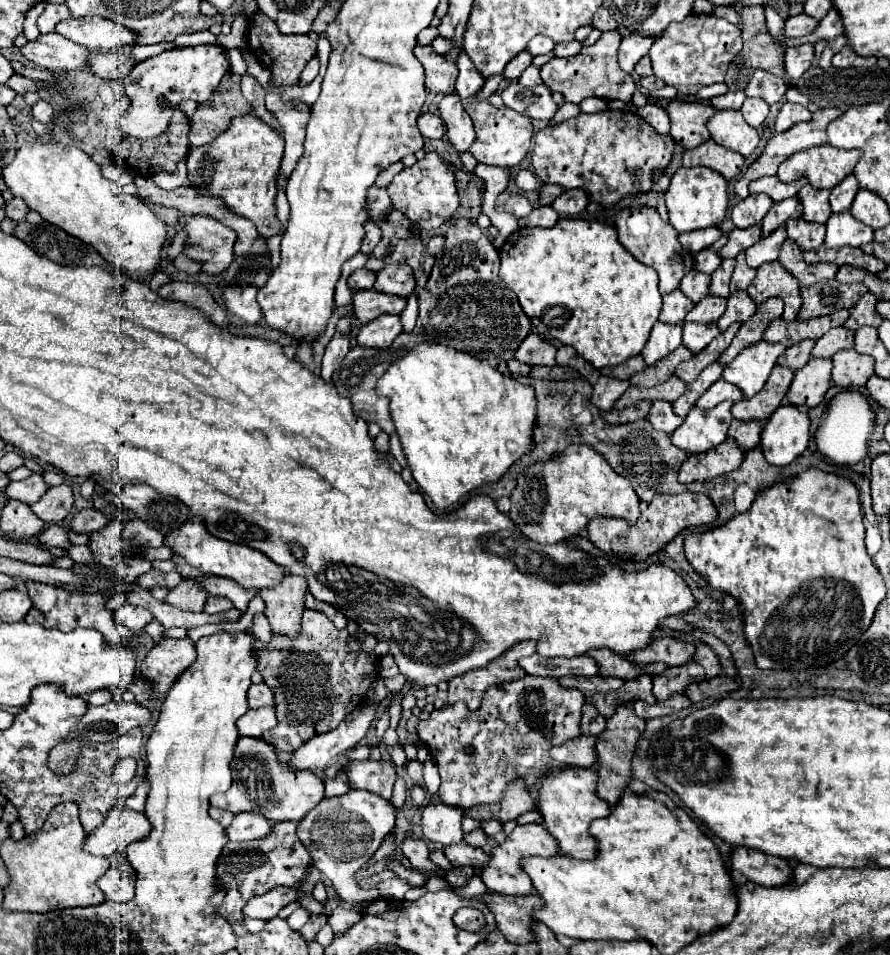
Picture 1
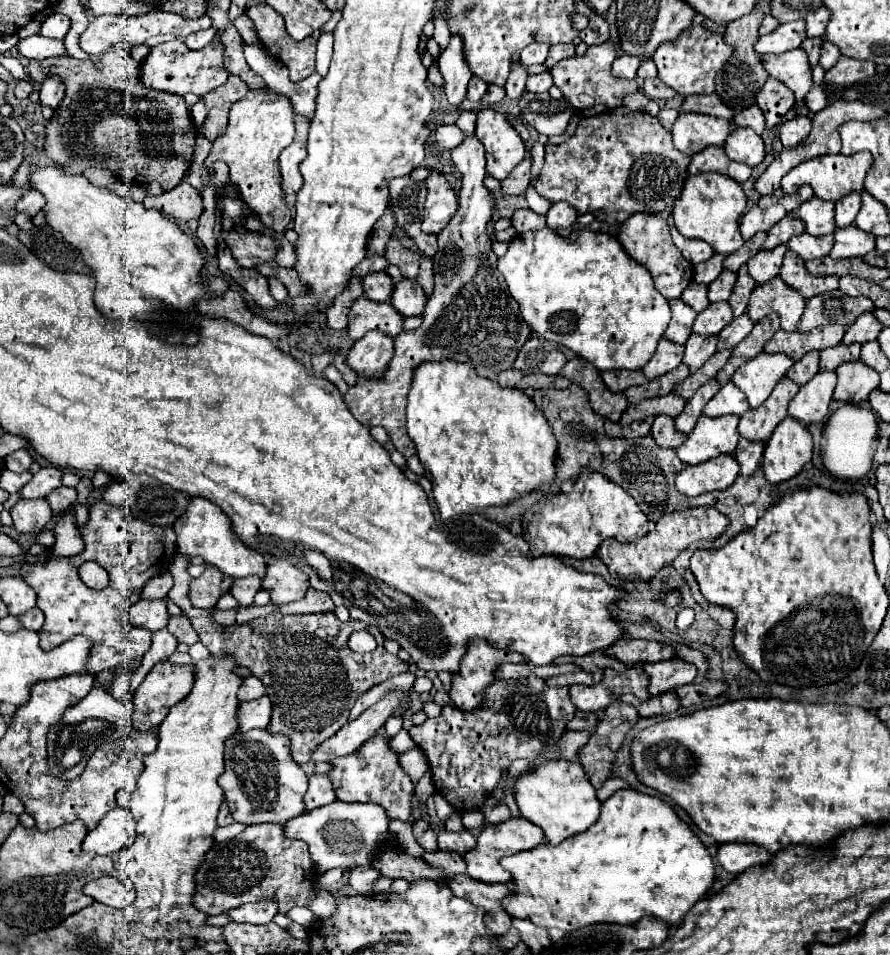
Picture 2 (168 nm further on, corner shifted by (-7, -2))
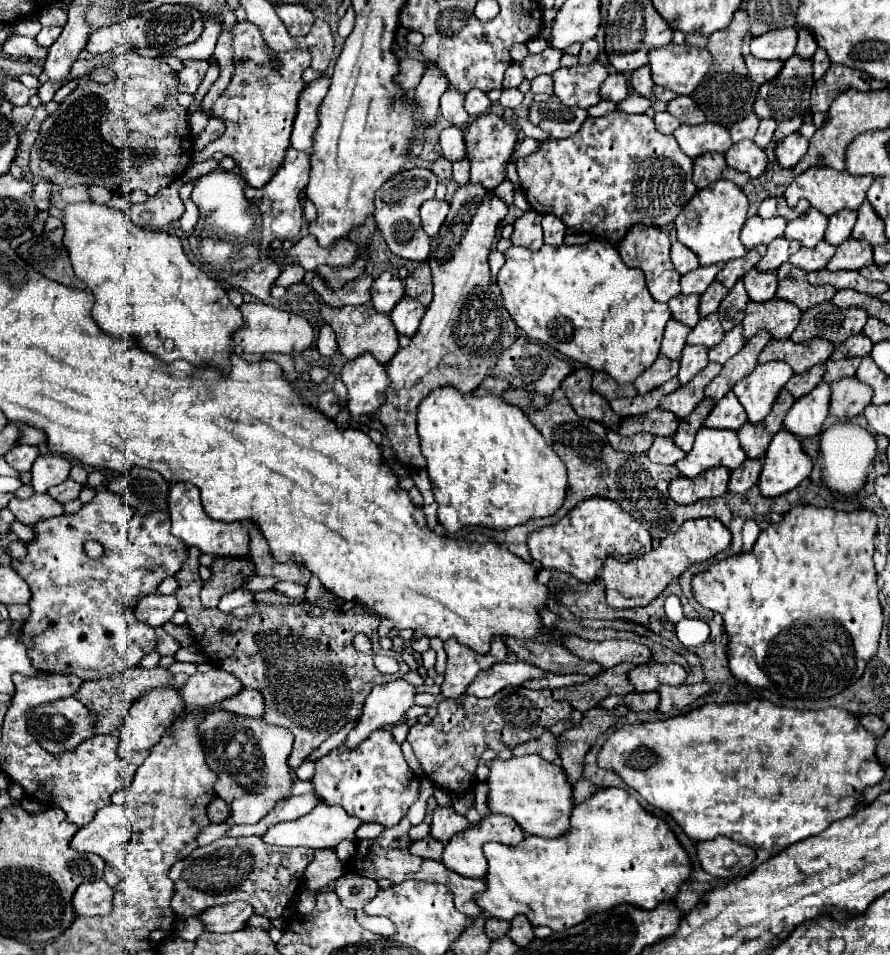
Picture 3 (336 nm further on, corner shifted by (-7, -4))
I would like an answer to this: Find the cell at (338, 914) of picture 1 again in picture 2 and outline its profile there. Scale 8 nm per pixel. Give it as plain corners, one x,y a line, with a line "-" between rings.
315,885
315,895
317,895
317,899
315,899
315,901
309,901
307,907
309,907
319,919
329,919
331,915
335,915
335,897
333,897
329,891
321,889
319,885

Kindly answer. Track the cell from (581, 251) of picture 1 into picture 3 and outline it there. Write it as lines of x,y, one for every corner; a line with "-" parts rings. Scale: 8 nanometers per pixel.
593,239
587,245
561,247
543,245
539,251
509,247
497,281
511,319
527,333
529,339
547,343
585,367
605,371
619,385
633,383
659,355
661,337
665,323
671,319
671,311
665,303
657,303
651,297
643,271
623,265
617,249
607,241

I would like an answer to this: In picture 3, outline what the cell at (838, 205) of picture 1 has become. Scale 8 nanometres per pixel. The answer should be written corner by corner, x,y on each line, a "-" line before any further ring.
843,209
835,215
831,215
827,231
825,231
825,239
831,245
839,247
845,239
851,237
851,229
855,225
855,219
857,219
857,211
849,211
849,209

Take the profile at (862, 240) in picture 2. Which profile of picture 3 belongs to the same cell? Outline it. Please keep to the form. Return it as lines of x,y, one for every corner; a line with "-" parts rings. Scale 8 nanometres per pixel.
847,239
837,247
837,253
827,263
829,271
859,271
867,265
873,265
873,249
865,241

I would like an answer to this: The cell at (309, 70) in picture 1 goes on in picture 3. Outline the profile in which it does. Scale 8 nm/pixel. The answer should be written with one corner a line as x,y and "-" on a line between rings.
321,77
305,87
299,99
299,111
291,133
293,149
313,155
313,135
315,135
315,129
319,127
319,105
327,95
329,85
331,81
327,77

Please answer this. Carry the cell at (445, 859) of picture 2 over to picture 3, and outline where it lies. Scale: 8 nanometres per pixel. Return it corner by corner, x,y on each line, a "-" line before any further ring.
427,835
425,839
411,841
409,853
411,853
411,855
425,857
425,859
435,859
435,861
439,861
439,857
441,857
441,853
443,853
443,843
441,843
441,841
435,841
435,837

